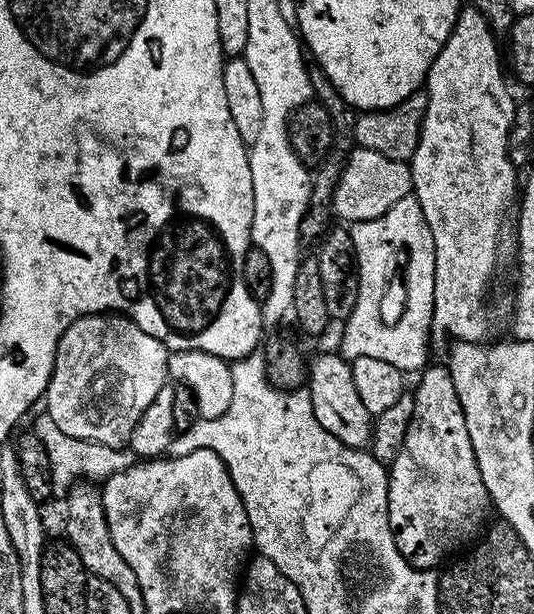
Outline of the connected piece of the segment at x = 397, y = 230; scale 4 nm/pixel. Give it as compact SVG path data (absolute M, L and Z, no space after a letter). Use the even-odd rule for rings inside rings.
M408 195L394 204L382 216L353 223L349 227L357 258L358 286L356 304L352 314L343 321L339 353L346 359L356 357L377 358L391 363L403 372L419 371L426 365L430 347L431 312L435 298L435 239L424 221L418 199ZM406 246L406 266L402 276L406 300L404 310L396 322L388 325L382 320L384 298L382 288L388 290L396 280L398 260L393 256L396 248Z

